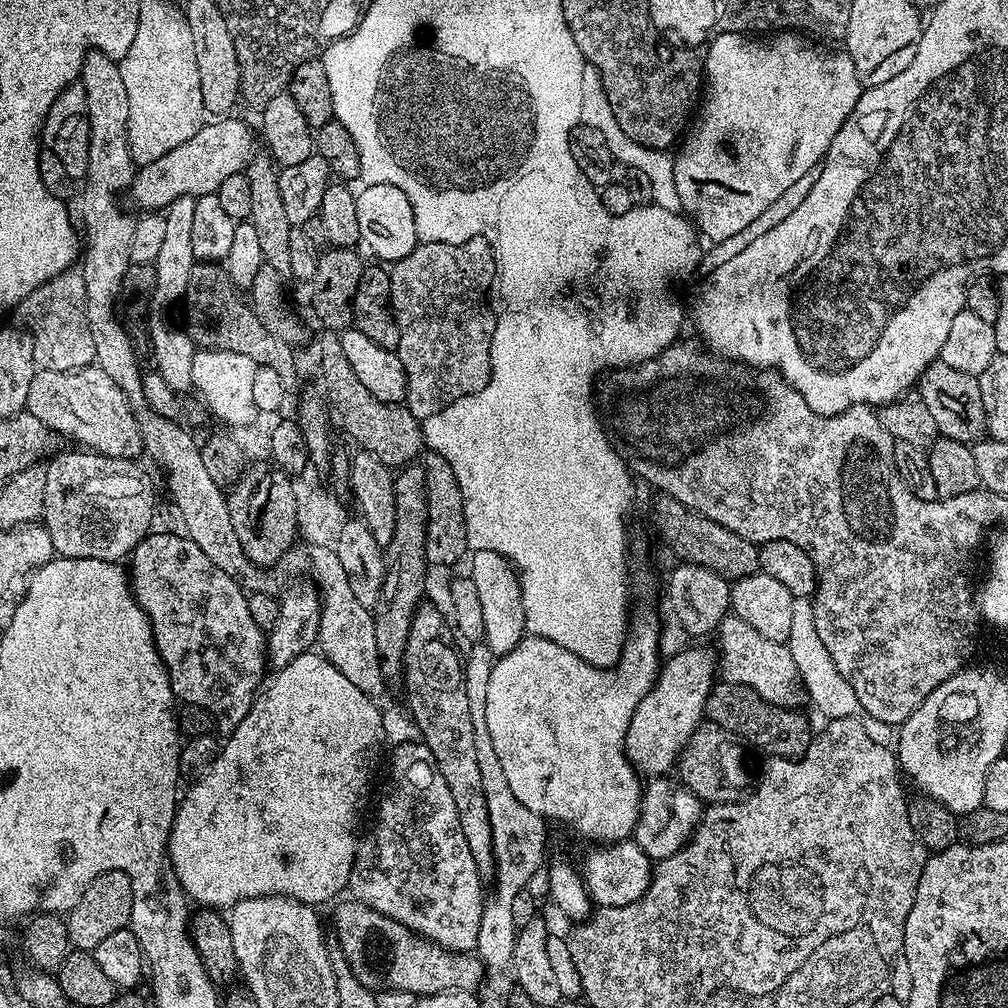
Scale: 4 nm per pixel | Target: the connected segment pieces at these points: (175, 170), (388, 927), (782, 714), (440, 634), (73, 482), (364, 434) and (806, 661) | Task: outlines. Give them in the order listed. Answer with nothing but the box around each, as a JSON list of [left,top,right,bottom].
[[130,118,254,210],[332,900,486,998],[704,682,814,760],[402,602,496,878],[42,450,156,561],[320,330,426,470],[786,597,865,720]]

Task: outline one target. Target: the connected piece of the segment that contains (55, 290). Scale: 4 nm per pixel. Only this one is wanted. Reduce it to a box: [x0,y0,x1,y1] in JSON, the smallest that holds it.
[18,270,95,372]

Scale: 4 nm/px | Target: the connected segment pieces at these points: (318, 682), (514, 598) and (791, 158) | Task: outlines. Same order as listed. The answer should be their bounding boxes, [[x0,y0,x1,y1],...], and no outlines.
[[168,650,384,910],[471,550,526,657],[672,30,862,241]]

